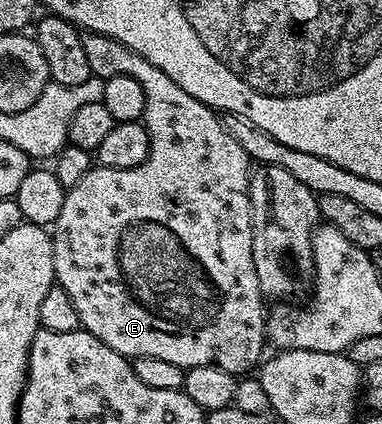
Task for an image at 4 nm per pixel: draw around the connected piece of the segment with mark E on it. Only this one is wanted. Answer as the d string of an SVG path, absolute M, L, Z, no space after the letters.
M85 31L82 34L82 49L86 53L86 62L90 64L93 76L129 75L134 77L134 81L138 81L138 85L142 85L142 93L146 93L146 109L142 122L148 131L148 156L142 161L142 165L134 165L130 169L110 169L94 165L88 170L86 177L78 181L78 185L65 190L62 213L58 213L50 228L55 282L70 297L80 318L80 327L98 337L98 341L110 345L110 349L114 349L119 355L159 357L161 361L170 361L185 369L212 363L237 377L247 376L251 372L248 370L252 366L255 368L265 354L264 303L266 304L266 297L258 285L258 273L254 273L252 211L248 196L250 160L247 153L242 149L242 145L238 145L238 141L234 141L223 118L217 112L198 101L198 97L190 97L190 93L186 93L182 85L170 81L170 77L166 77L166 73L162 73L158 65L150 65L146 57L134 53L134 49L122 45L122 41L114 41L114 37L106 37L102 33Z

